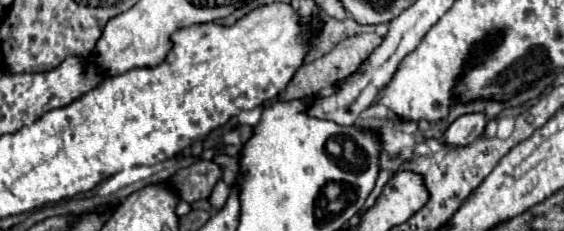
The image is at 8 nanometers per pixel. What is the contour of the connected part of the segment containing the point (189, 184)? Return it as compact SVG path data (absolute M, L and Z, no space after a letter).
M202 160L188 168L182 168L168 182L170 182L170 186L176 188L180 200L186 200L188 204L192 204L196 200L210 198L212 188L222 178L224 178L222 166L218 166L212 160Z

